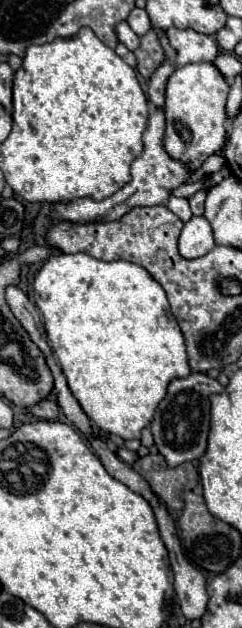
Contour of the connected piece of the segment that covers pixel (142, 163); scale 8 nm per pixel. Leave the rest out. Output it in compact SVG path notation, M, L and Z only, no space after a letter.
M155 109L149 117L149 127L143 133L145 149L131 165L131 175L133 175L131 183L127 183L115 195L101 201L91 199L91 197L79 197L67 203L55 203L49 217L53 221L69 221L69 223L101 223L101 221L117 221L125 213L129 213L133 207L163 205L169 199L169 193L177 189L179 185L183 185L193 175L193 169L187 163L177 161L167 155L167 151L163 149L163 135L165 135L165 117L161 109Z

